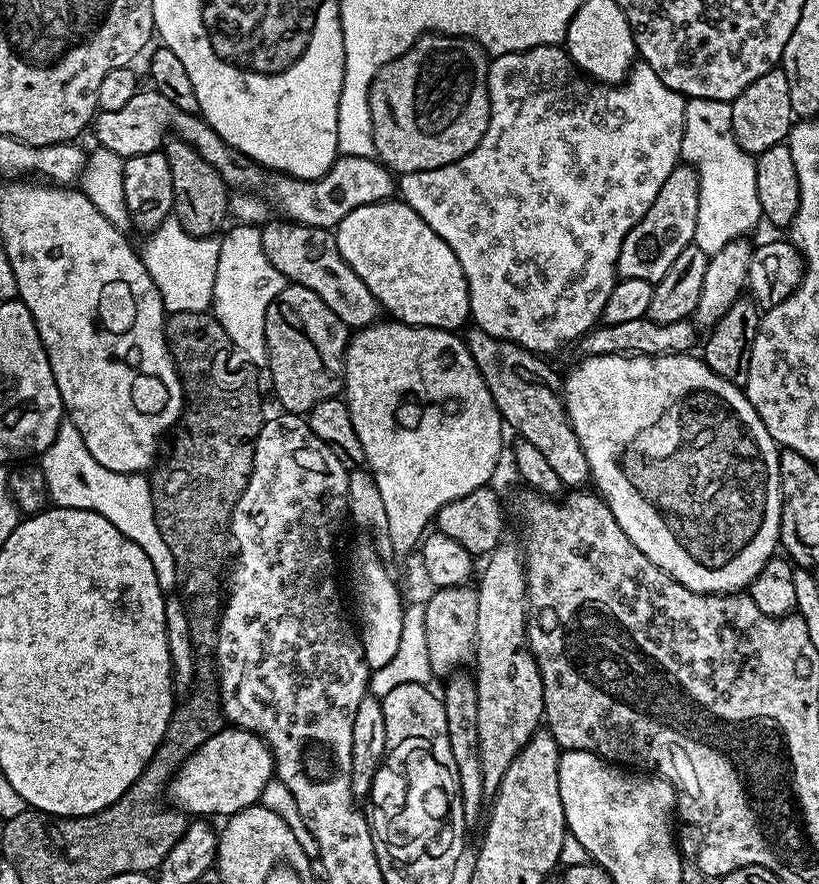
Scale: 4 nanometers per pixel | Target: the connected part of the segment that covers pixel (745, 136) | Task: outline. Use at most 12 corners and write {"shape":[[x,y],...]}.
{"shape":[[782,68],[754,78],[730,104],[752,157],[783,144],[794,123]]}

